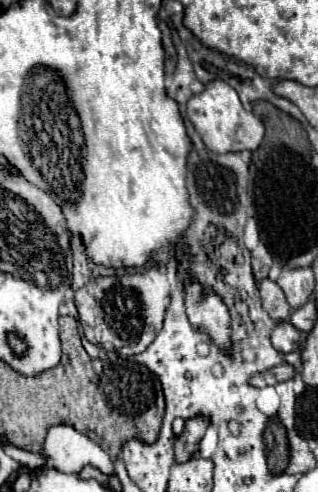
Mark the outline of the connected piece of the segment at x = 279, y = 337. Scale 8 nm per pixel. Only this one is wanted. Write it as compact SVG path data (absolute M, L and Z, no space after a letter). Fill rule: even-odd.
M280 321L274 331L272 331L272 345L280 351L280 353L290 353L294 351L296 343L300 339L300 333L298 329L294 329L290 323L286 321Z

